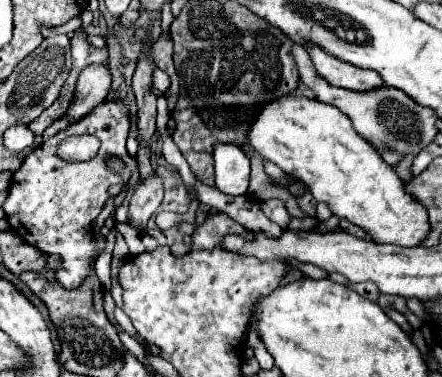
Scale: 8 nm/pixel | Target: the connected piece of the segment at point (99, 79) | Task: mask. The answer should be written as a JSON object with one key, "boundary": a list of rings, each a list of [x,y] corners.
{"boundary":[[[108,64],[86,66],[78,76],[74,98],[68,112],[44,130],[44,140],[54,136],[68,124],[80,120],[80,116],[86,116],[96,104],[100,104],[100,100],[106,100],[110,92],[110,84],[112,84],[112,74],[110,74]]]}

